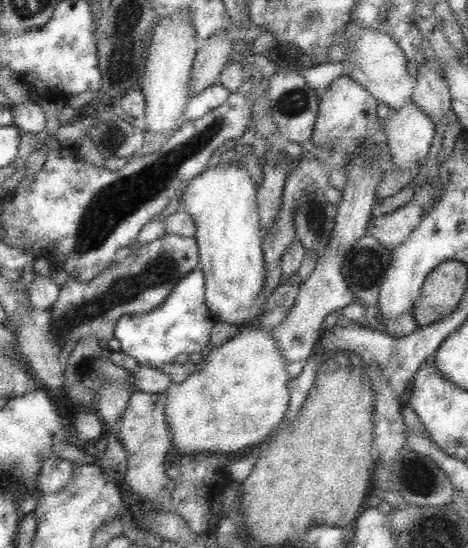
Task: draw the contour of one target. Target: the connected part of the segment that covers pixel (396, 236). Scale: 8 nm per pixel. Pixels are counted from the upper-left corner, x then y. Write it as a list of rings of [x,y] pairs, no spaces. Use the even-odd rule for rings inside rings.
[[[427,181],[416,190],[410,201],[405,203],[393,213],[386,213],[381,217],[372,218],[368,223],[367,232],[388,251],[394,251],[408,236],[410,232],[420,224],[424,214],[424,204],[434,201],[434,192],[438,191],[435,181]]]

